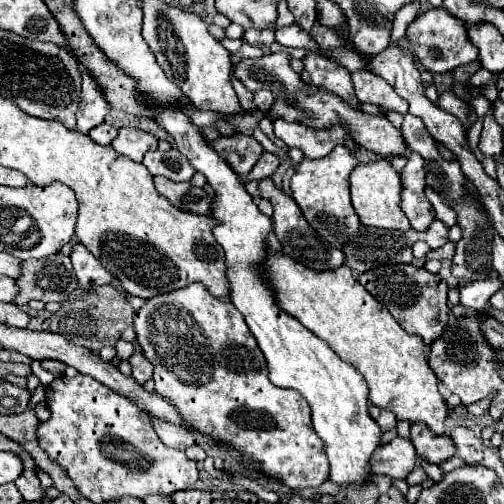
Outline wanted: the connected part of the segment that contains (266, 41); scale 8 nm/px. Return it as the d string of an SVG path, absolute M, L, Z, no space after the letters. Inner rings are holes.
M248 29L248 31L244 31L242 41L250 43L252 47L270 47L274 43L274 31L270 31L270 29L266 29L266 31Z

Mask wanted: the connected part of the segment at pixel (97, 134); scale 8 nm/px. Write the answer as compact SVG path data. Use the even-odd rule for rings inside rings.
M100 123L100 125L94 127L88 135L92 137L92 141L96 141L96 143L100 143L100 145L110 145L112 139L118 135L118 131L116 131L116 127L112 127L112 125L108 125L108 123Z

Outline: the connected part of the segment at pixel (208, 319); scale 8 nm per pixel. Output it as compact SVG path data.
M192 283L184 289L178 289L178 291L170 291L170 293L164 293L164 295L156 295L152 299L146 301L146 305L136 311L134 315L134 331L136 331L136 339L146 355L146 359L154 365L154 383L156 383L156 395L162 395L166 397L166 401L170 401L176 411L180 413L180 417L192 425L196 431L204 433L204 435L210 435L214 437L216 441L220 443L226 443L226 445L232 445L234 449L238 449L240 453L248 455L250 459L258 461L260 465L260 471L272 479L278 479L282 481L286 487L290 489L304 489L304 487L318 487L322 485L326 479L328 479L328 471L330 471L330 465L328 465L328 459L326 455L322 455L322 441L320 437L316 437L316 431L312 429L312 423L310 423L310 407L306 403L306 399L296 393L294 389L280 389L276 385L270 383L268 379L268 367L266 367L266 361L264 361L264 355L260 353L260 347L256 345L256 339L252 337L248 325L244 325L244 317L242 313L232 305L230 299L216 299L210 295L210 291L206 289L206 285L200 285L200 283Z

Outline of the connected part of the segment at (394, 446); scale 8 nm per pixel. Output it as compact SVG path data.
M396 437L394 441L380 445L376 449L370 465L374 475L390 475L390 477L406 479L408 473L418 465L418 455L408 439Z

